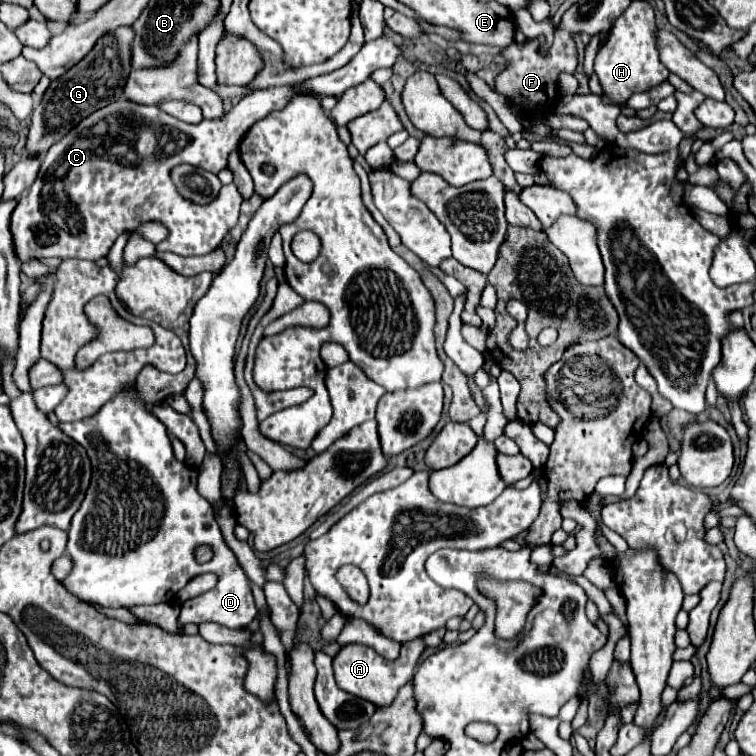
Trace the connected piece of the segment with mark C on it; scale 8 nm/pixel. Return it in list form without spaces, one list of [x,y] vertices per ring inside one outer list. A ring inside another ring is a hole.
[[[382,36],[364,44],[356,58],[344,68],[304,80],[298,86],[256,90],[242,98],[226,116],[200,124],[186,124],[162,112],[158,106],[140,106],[126,98],[96,110],[46,152],[36,182],[22,192],[10,216],[16,258],[20,262],[46,258],[98,260],[108,254],[120,234],[144,222],[160,222],[168,228],[168,238],[158,244],[160,252],[170,250],[178,256],[202,256],[212,252],[232,226],[236,226],[242,196],[234,184],[228,184],[212,204],[192,204],[178,194],[170,170],[178,164],[192,164],[218,174],[226,168],[230,150],[238,146],[240,136],[254,122],[270,112],[282,110],[298,94],[340,98],[346,88],[364,82],[374,70],[392,68],[398,56],[400,48]],[[52,192],[66,194],[70,202],[52,200]]]

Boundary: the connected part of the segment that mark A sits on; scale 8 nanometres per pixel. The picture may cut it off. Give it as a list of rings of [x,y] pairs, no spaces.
[[[416,638],[412,642],[404,644],[404,652],[402,656],[398,656],[396,660],[386,660],[382,658],[378,652],[374,652],[374,648],[368,648],[364,644],[346,644],[340,648],[340,652],[334,656],[334,676],[336,676],[336,684],[344,690],[350,692],[358,698],[364,698],[376,706],[388,706],[398,690],[408,684],[414,678],[416,672],[416,664],[424,652],[426,644],[424,638]]]

